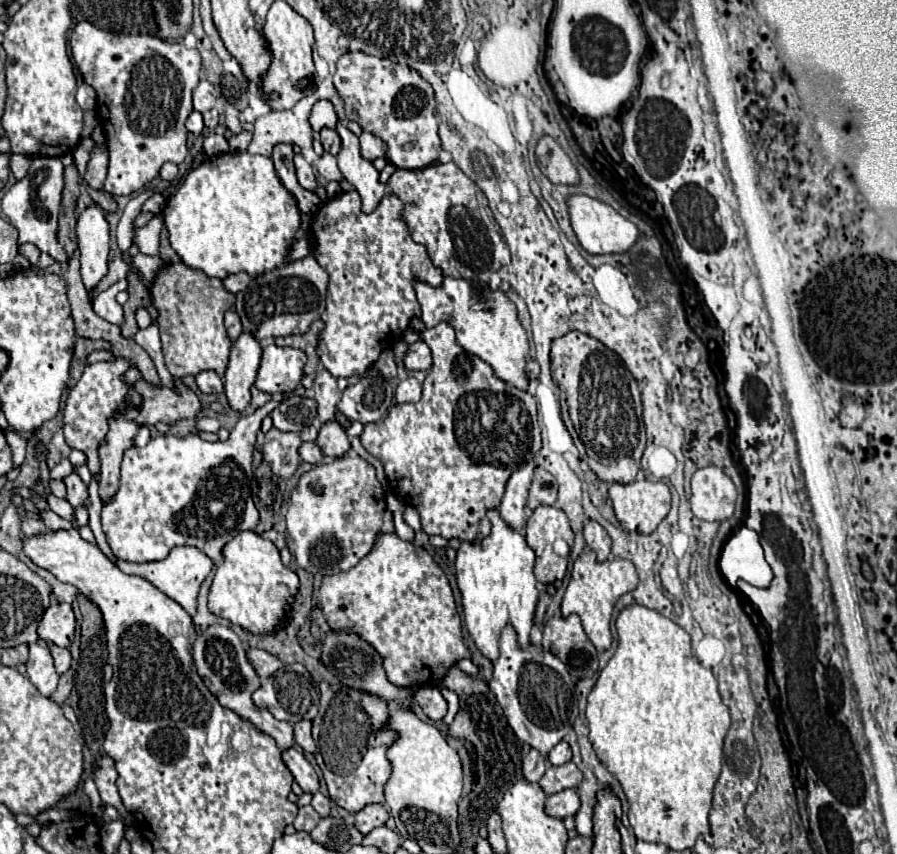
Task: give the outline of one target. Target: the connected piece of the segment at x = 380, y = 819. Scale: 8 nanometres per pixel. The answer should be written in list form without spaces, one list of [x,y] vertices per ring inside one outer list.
[[[369,804],[369,806],[365,806],[363,810],[359,810],[355,814],[355,828],[365,836],[373,828],[383,826],[387,818],[389,818],[389,812],[387,812],[385,806],[381,806],[381,804]]]

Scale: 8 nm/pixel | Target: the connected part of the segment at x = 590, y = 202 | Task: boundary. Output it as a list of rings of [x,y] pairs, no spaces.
[[[581,194],[571,196],[569,198],[569,216],[571,216],[571,226],[577,234],[579,244],[589,254],[625,254],[639,240],[639,230],[633,222],[623,218],[609,204],[599,202],[595,198],[581,196]]]

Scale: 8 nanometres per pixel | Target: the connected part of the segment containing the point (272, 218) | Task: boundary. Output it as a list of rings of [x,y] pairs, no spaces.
[[[227,152],[193,168],[185,176],[177,192],[167,200],[163,220],[165,228],[169,230],[169,242],[173,250],[181,256],[181,260],[189,268],[201,270],[209,278],[219,280],[225,280],[227,276],[237,274],[241,270],[245,270],[251,276],[257,276],[281,266],[287,258],[289,240],[295,238],[301,224],[297,204],[277,178],[271,158],[253,156],[247,152]]]

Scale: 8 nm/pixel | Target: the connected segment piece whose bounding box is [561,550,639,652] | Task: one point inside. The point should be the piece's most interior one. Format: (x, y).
(594, 586)

